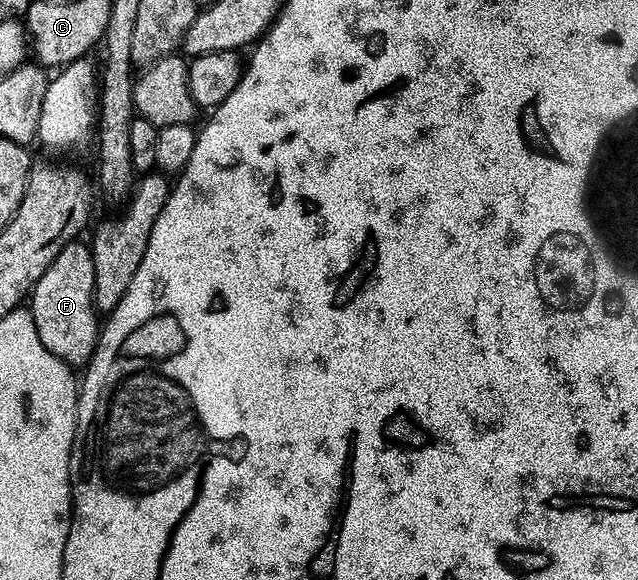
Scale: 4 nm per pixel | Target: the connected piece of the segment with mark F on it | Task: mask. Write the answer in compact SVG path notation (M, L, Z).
M75 241L60 249L50 268L42 274L40 281L36 281L28 296L28 310L34 319L36 333L40 333L44 349L74 369L86 367L98 344L100 315L94 306L95 281L90 248L85 242Z

